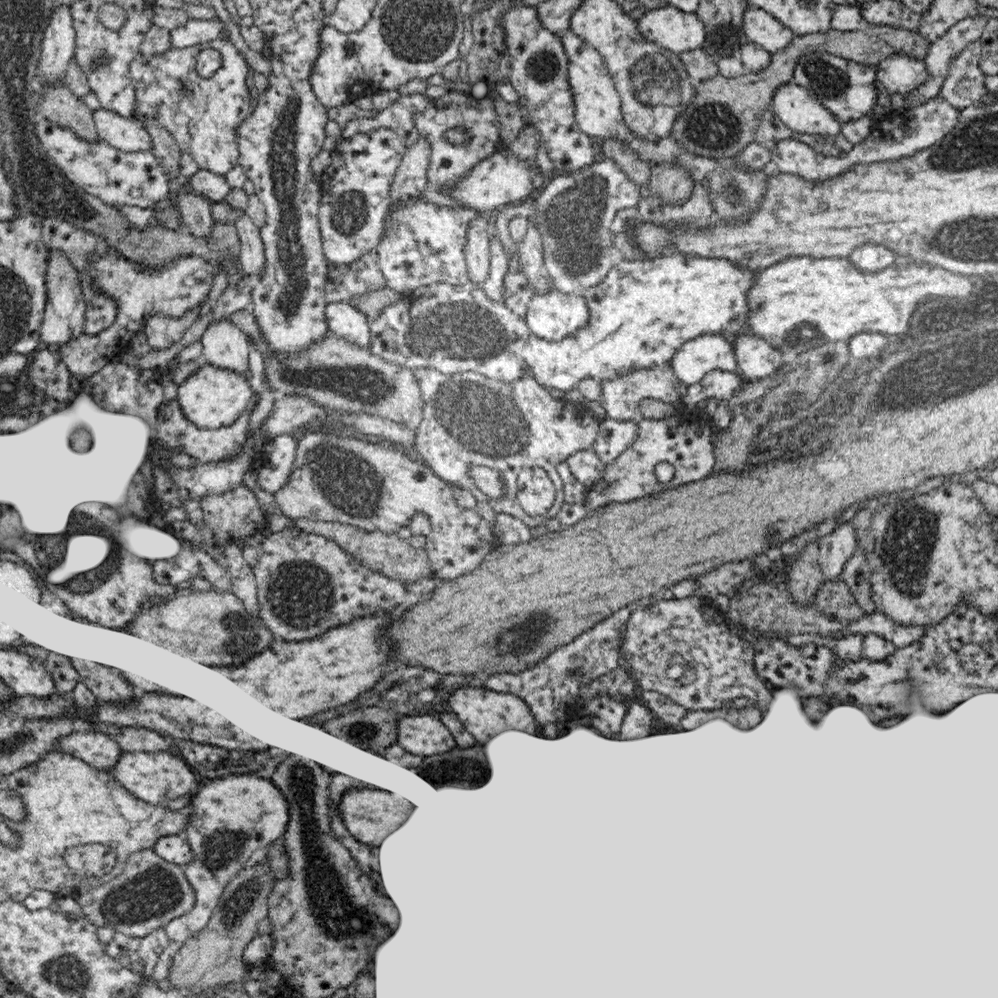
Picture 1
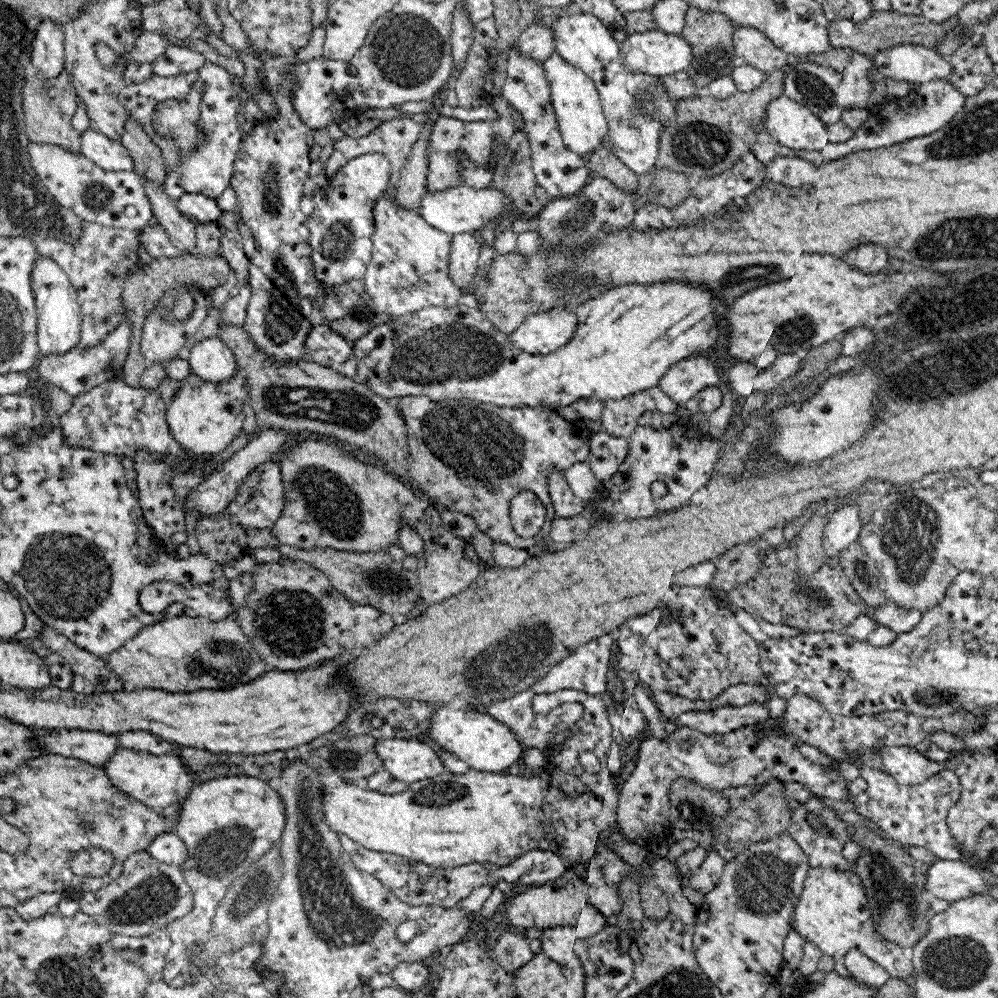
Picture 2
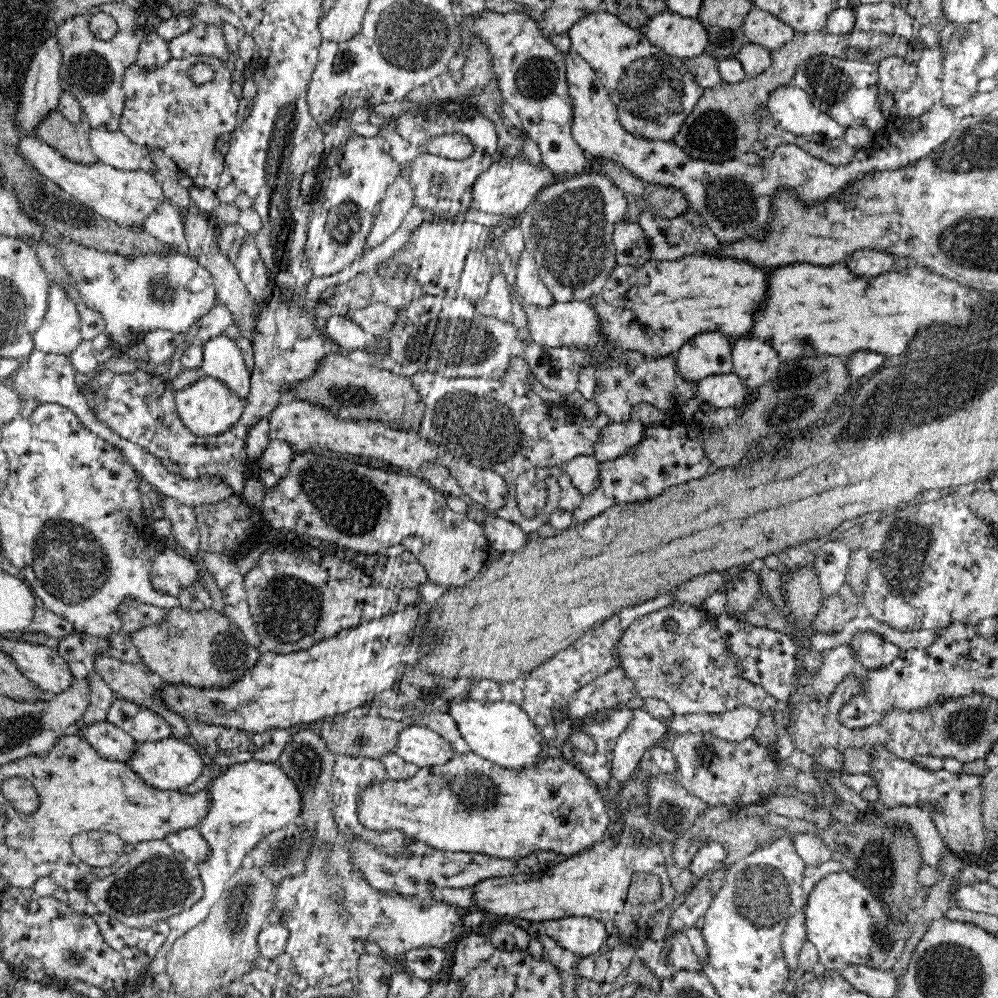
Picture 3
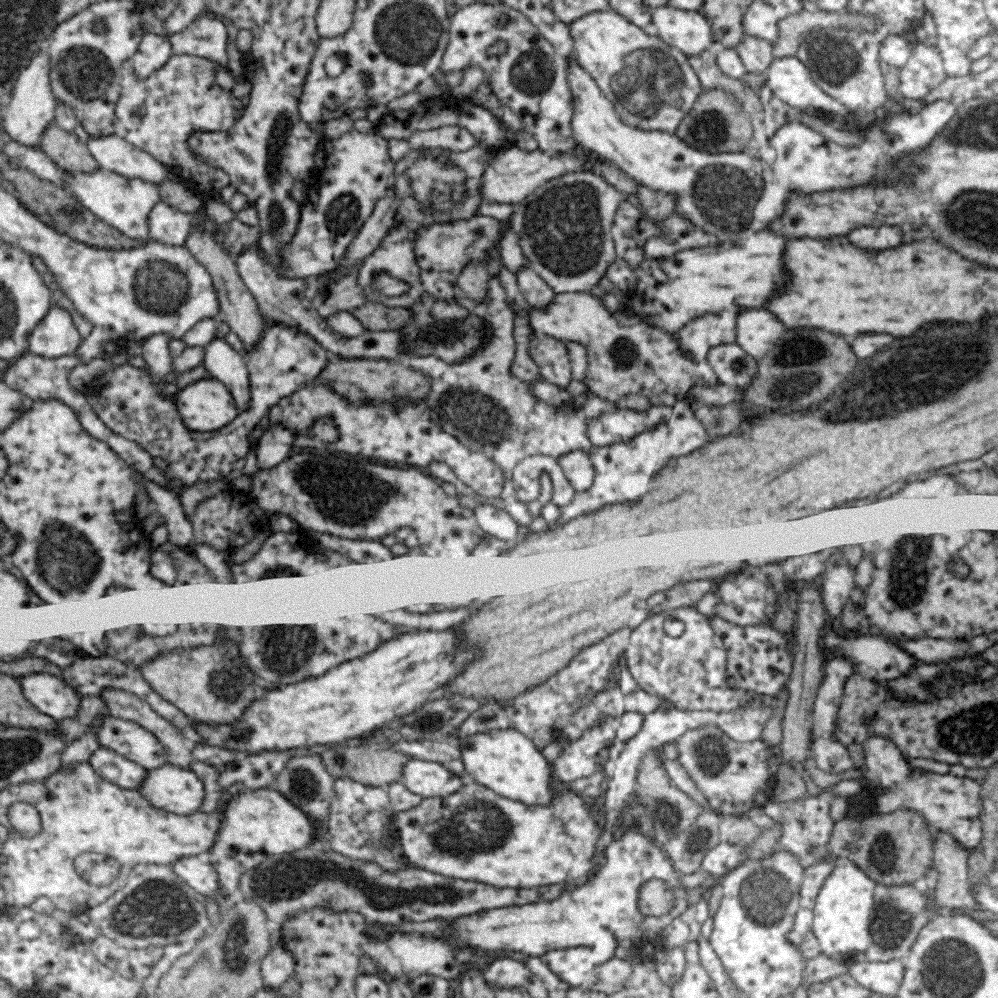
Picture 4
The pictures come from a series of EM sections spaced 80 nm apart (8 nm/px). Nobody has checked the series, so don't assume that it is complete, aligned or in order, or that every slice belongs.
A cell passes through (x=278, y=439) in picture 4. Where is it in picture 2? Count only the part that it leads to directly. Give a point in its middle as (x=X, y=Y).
(x=259, y=504)

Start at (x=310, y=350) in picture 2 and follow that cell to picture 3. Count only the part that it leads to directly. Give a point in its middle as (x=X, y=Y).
(x=347, y=334)

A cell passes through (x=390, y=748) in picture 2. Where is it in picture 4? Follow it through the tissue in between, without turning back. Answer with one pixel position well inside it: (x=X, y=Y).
(x=428, y=779)

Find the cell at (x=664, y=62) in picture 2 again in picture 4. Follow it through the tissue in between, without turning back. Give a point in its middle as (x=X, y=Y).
(x=688, y=30)

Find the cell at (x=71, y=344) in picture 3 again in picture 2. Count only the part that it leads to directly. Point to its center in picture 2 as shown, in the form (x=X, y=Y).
(x=59, y=313)

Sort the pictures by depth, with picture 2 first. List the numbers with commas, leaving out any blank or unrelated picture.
2, 1, 3, 4

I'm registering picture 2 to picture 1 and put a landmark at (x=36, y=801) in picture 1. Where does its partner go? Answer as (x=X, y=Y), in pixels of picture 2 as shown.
(x=39, y=802)

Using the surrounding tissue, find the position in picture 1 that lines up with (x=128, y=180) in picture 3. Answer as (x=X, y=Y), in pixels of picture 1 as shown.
(x=134, y=168)

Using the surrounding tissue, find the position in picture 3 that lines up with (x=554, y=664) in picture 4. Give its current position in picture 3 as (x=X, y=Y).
(x=555, y=640)

